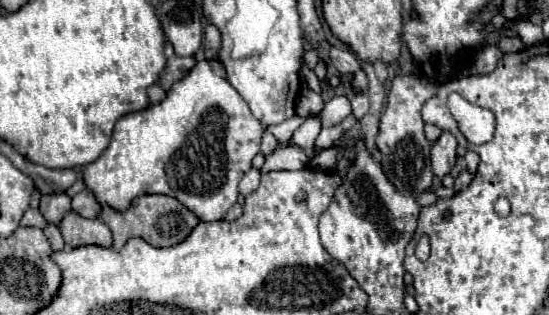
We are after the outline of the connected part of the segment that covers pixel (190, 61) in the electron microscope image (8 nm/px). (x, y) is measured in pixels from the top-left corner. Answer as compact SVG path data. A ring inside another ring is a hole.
M167 41L165 43L165 55L167 55L167 67L159 79L159 85L169 91L173 87L173 83L181 81L193 67L195 67L195 59L193 57L179 57L173 51L173 45Z

